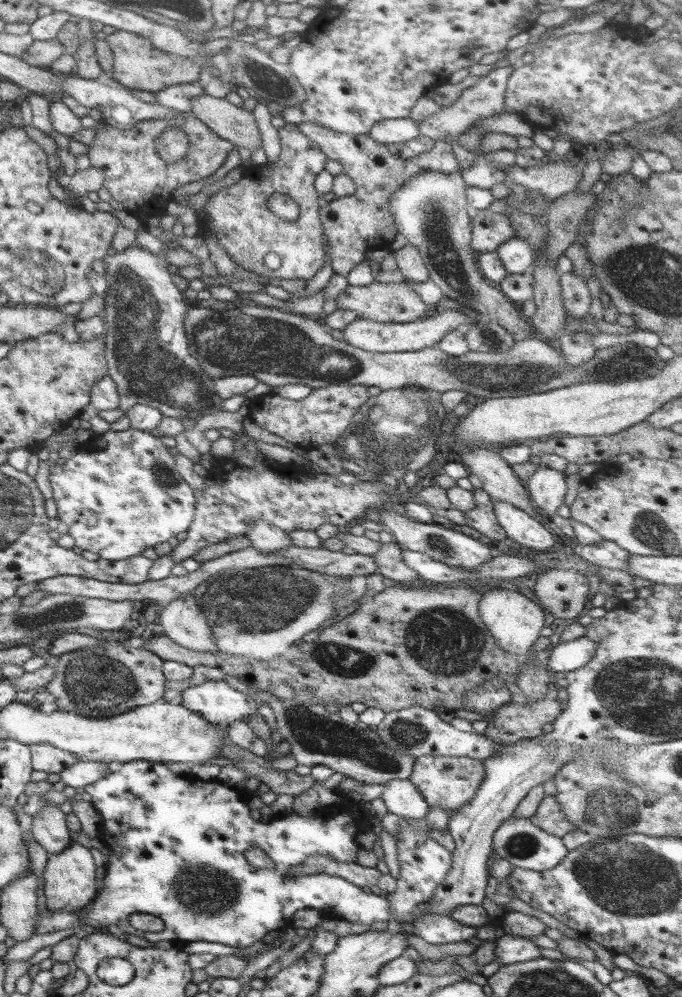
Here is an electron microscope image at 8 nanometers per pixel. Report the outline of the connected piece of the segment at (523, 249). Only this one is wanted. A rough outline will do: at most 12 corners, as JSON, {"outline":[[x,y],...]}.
{"outline":[[519,238],[494,252],[507,274],[526,273],[533,265],[531,246]]}

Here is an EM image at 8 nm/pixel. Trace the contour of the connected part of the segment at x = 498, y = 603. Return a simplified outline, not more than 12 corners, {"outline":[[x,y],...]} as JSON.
{"outline":[[485,590],[480,619],[498,647],[529,654],[545,616],[511,590]]}

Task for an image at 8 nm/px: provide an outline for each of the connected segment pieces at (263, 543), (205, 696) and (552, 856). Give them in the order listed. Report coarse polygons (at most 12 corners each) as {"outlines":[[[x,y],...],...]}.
{"outlines":[[[255,519],[245,537],[251,547],[274,553],[291,546],[287,534]],[[224,680],[180,692],[181,704],[227,728],[259,710]],[[507,817],[492,851],[511,867],[550,870],[568,854],[530,817]]]}

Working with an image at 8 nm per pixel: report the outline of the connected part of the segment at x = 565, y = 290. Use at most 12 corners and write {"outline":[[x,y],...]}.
{"outline":[[572,271],[561,274],[559,287],[566,316],[588,315],[586,282]]}

